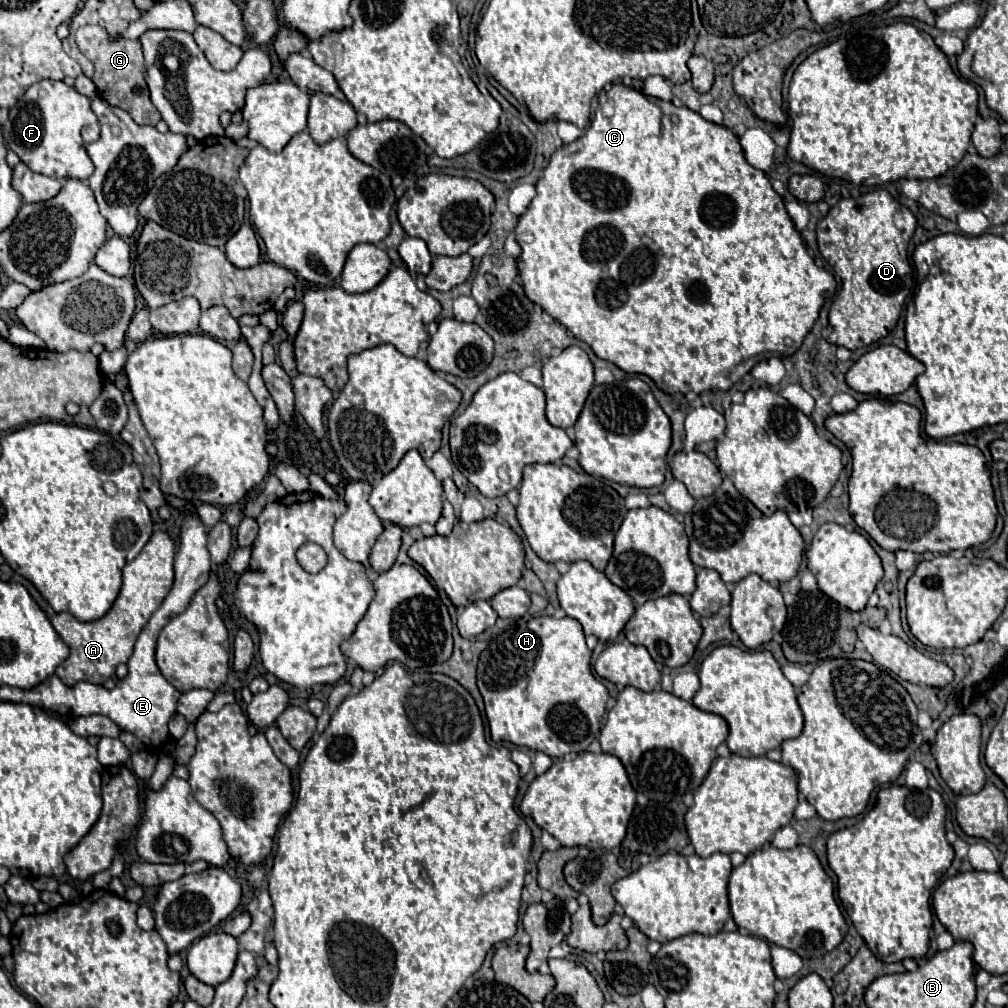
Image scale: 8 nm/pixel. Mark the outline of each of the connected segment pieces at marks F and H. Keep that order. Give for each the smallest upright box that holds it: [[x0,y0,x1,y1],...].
[[3,80,99,180],[477,618,609,758]]

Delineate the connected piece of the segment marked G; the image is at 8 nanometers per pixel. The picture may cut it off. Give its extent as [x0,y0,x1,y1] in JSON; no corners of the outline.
[75,26,161,126]

